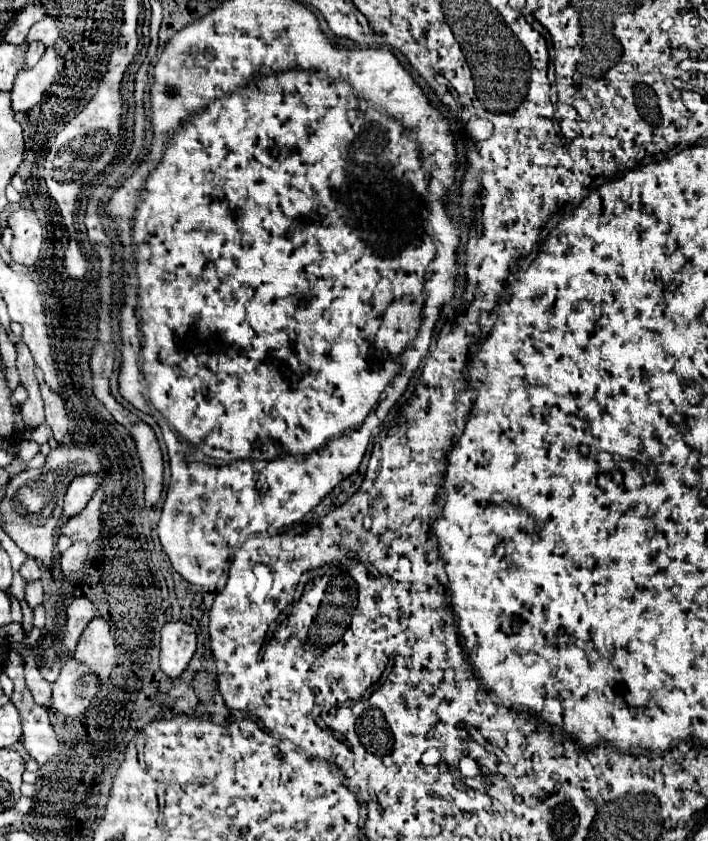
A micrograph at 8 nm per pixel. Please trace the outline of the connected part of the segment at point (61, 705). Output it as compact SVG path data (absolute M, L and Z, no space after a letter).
M71 655L59 671L59 677L51 683L53 707L66 716L83 714L93 697L97 695L101 681L93 671Z

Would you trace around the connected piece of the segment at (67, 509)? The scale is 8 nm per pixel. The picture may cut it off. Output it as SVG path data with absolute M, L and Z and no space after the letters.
M83 475L83 477L75 477L73 483L67 489L65 495L65 505L63 505L63 513L69 515L79 515L81 509L85 509L85 505L89 503L89 499L93 497L93 493L99 487L99 477L97 475Z

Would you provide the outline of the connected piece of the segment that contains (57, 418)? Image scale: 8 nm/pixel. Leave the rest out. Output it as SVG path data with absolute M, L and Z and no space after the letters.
M41 381L41 395L43 395L43 401L45 401L45 417L47 417L47 423L51 425L53 433L55 433L55 439L59 443L63 443L65 437L69 435L69 415L65 411L65 403L43 381Z

